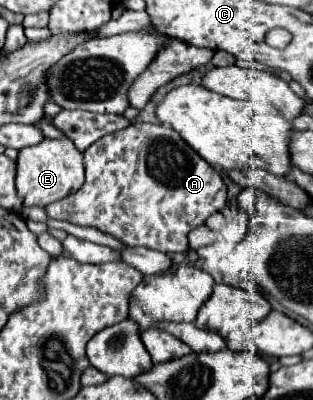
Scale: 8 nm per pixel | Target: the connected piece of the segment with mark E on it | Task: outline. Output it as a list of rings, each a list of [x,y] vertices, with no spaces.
[[[45,139],[39,145],[23,147],[17,157],[17,195],[23,199],[23,203],[31,201],[35,207],[47,207],[49,203],[55,203],[83,187],[85,175],[83,175],[83,155],[71,145],[71,139]]]

